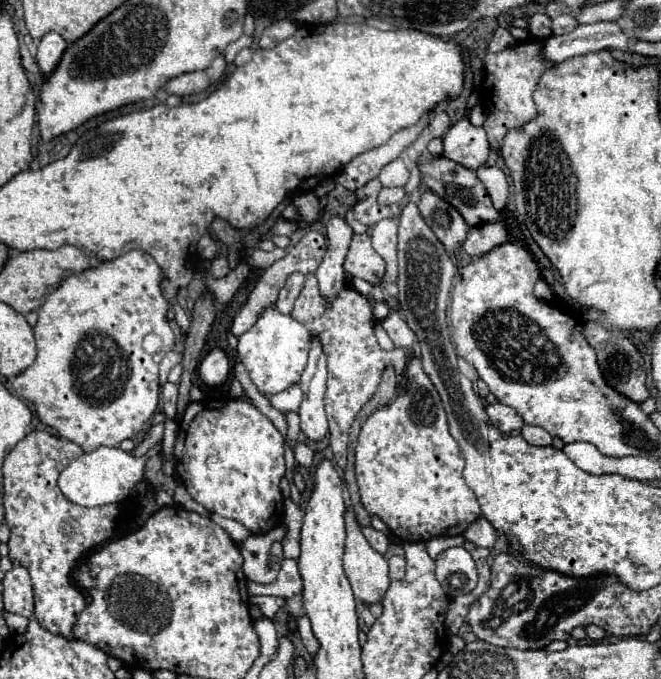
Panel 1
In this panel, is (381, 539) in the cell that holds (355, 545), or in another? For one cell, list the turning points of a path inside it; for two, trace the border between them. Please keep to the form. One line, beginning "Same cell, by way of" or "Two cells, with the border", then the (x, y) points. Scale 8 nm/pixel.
Two cells, with the border (362, 528), (363, 535), (369, 542), (369, 545), (377, 553), (386, 556)

